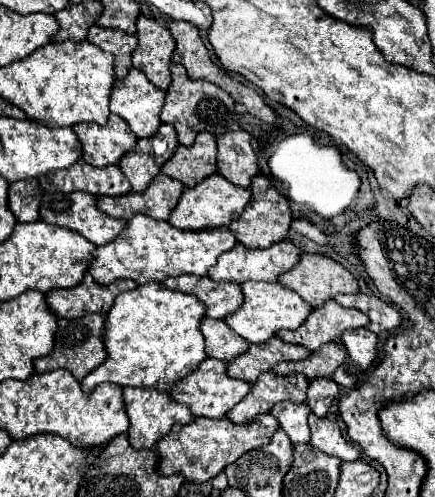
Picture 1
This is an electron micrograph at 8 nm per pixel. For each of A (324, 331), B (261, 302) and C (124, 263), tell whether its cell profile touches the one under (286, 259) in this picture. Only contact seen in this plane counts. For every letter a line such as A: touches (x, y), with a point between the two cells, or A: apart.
A: apart
B: touches (258, 281)
C: touches (219, 255)

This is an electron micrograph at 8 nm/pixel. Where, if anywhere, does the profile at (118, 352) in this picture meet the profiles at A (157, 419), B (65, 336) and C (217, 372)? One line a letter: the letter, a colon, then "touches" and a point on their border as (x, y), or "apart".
A: touches (147, 387)
B: touches (105, 349)
C: touches (188, 374)

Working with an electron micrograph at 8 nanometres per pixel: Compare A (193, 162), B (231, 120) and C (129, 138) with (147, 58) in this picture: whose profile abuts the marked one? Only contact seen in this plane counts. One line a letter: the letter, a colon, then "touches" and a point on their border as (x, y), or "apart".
A: apart
B: touches (170, 77)
C: apart

